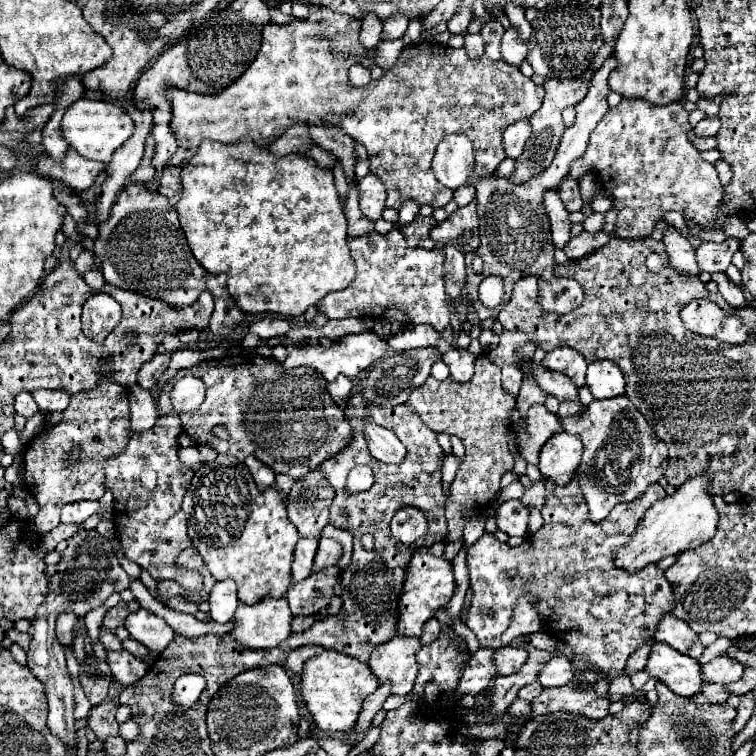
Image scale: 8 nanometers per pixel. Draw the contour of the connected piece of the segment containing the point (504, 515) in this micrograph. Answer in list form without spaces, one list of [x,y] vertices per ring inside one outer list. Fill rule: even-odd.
[[[508,500],[500,504],[496,514],[496,524],[508,536],[524,538],[528,534],[528,518],[530,518],[530,512],[520,500]]]

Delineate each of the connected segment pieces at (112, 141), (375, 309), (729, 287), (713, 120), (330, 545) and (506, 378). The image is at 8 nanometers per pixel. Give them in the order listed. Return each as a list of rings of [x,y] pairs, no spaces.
[[[76,100],[62,118],[62,130],[68,144],[84,158],[88,160],[100,160],[104,164],[110,162],[112,152],[120,148],[134,130],[134,122],[130,120],[128,112],[122,106],[110,104],[110,102],[98,102],[98,100]]]
[[[390,230],[388,234],[370,232],[360,238],[348,240],[350,254],[356,262],[356,278],[354,282],[340,290],[330,292],[316,304],[320,312],[328,318],[382,318],[382,320],[398,320],[402,324],[430,324],[438,332],[446,334],[444,338],[452,340],[452,324],[450,314],[458,312],[460,322],[466,320],[464,308],[450,308],[450,296],[444,290],[444,252],[442,250],[424,250],[410,248],[400,234],[400,230]]]
[[[724,272],[712,274],[712,280],[718,284],[718,292],[724,296],[724,300],[728,302],[728,306],[732,306],[732,308],[746,306],[746,300],[744,300],[742,290],[736,284],[732,284]]]
[[[708,116],[708,118],[704,118],[704,120],[700,120],[698,124],[696,124],[696,128],[694,128],[694,134],[696,136],[704,136],[704,138],[708,138],[708,136],[716,136],[716,132],[720,130],[720,120],[718,120],[718,116]]]
[[[320,538],[320,544],[318,544],[318,552],[316,552],[316,558],[314,558],[312,572],[322,570],[322,568],[328,568],[328,566],[334,566],[340,556],[342,556],[342,546],[340,546],[336,540]]]
[[[514,364],[502,366],[502,386],[504,386],[504,390],[516,396],[520,392],[520,386],[522,386],[522,376],[524,374],[518,366],[514,366]]]

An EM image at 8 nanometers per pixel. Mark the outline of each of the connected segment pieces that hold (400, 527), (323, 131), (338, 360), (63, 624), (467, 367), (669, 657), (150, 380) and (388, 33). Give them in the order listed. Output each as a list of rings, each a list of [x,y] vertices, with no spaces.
[[[400,508],[400,512],[392,518],[390,530],[402,544],[414,544],[428,532],[428,518],[418,508]]]
[[[316,124],[308,128],[312,128],[312,140],[316,140],[320,148],[330,150],[338,160],[342,160],[346,168],[346,176],[356,182],[356,178],[350,172],[350,166],[354,166],[354,140],[348,134],[340,132],[340,128],[316,126]]]
[[[362,332],[362,334],[350,334],[350,336],[340,338],[338,346],[334,346],[334,348],[322,348],[320,344],[318,346],[308,346],[308,348],[294,348],[292,352],[288,352],[288,356],[280,364],[286,370],[298,368],[298,366],[314,368],[328,382],[332,382],[332,380],[336,380],[338,374],[344,374],[348,378],[356,378],[362,370],[370,368],[376,360],[380,360],[386,354],[386,350],[388,350],[388,344],[380,336],[376,336],[374,332]]]
[[[62,612],[56,620],[56,638],[60,644],[70,646],[74,640],[74,626],[78,622],[78,616],[74,612]]]
[[[454,348],[442,356],[442,362],[450,368],[450,378],[456,382],[468,382],[474,374],[474,356],[468,350]]]
[[[668,644],[652,646],[646,670],[652,678],[664,682],[678,696],[696,696],[704,684],[700,662],[680,654]]]
[[[156,354],[150,362],[146,362],[140,372],[138,372],[138,384],[146,390],[154,388],[154,384],[158,382],[158,378],[164,374],[164,370],[168,368],[170,362],[170,354]]]
[[[396,14],[396,16],[390,16],[386,22],[384,22],[384,40],[394,40],[394,38],[402,38],[406,28],[408,28],[408,22],[410,18],[408,16],[402,16],[402,14]]]

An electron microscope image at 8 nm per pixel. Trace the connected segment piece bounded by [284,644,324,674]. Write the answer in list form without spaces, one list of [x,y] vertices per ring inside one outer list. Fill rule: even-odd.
[[[308,644],[308,646],[302,646],[302,648],[296,648],[288,654],[288,660],[284,664],[284,668],[288,668],[290,672],[294,674],[302,674],[302,668],[304,668],[304,662],[312,656],[318,656],[324,648],[322,646],[316,646],[316,644]]]

